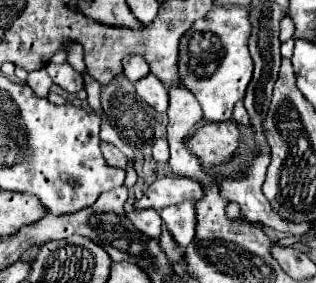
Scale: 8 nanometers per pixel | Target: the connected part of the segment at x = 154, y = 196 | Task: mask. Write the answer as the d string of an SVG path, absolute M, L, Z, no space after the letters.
M159 177L149 185L145 195L135 201L135 207L159 211L181 201L195 201L195 197L203 197L197 181L183 177Z

